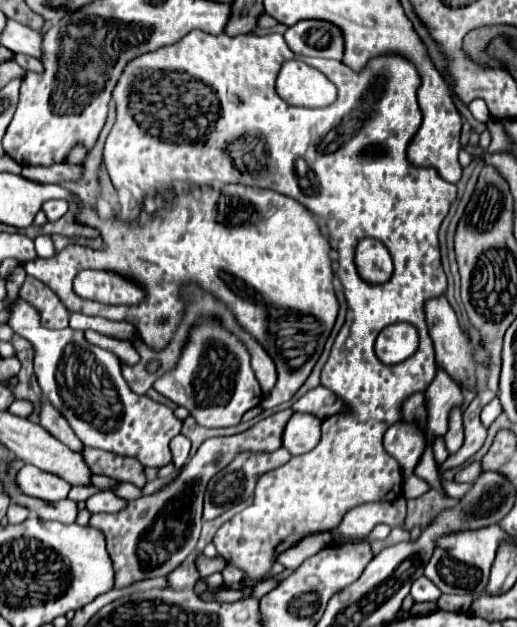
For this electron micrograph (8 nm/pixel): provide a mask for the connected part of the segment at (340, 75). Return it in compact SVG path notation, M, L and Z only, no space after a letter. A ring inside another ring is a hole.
M190 31L174 45L146 53L146 57L136 57L134 65L138 65L138 69L162 69L162 73L186 73L186 77L194 77L194 81L200 81L204 87L210 85L210 93L216 95L218 103L212 125L206 125L204 133L202 129L178 129L178 141L154 141L154 137L142 137L138 145L122 145L122 141L106 141L104 145L104 163L108 167L110 179L116 189L126 187L132 193L132 207L142 207L146 193L154 197L158 193L156 185L162 185L164 191L172 191L174 179L184 179L190 185L212 185L214 181L242 183L278 191L304 205L310 213L328 217L328 237L330 241L338 241L336 277L342 281L348 313L322 369L322 385L342 397L350 411L346 415L324 419L320 443L312 451L292 457L286 465L264 473L258 479L252 505L216 531L216 551L226 559L226 563L244 569L248 577L262 577L270 571L274 565L274 547L284 537L292 533L314 535L320 531L332 531L338 521L342 521L344 513L352 507L372 501L394 501L400 497L402 471L398 461L392 461L392 457L384 451L382 435L394 421L400 421L398 405L402 405L402 401L412 393L424 391L436 375L434 347L428 335L422 305L426 299L438 297L446 291L446 275L440 263L438 229L450 209L450 203L456 199L456 185L438 177L434 169L410 167L406 159L406 147L422 123L422 111L416 101L416 91L422 81L416 65L410 59L398 53L386 53L372 57L366 69L352 71L342 61L300 57L300 61L306 61L308 65L314 65L318 71L328 75L328 79L338 89L338 99L332 105L320 109L288 105L278 97L274 89L276 77L282 63L288 59L296 59L296 55L288 49L284 37L278 33L228 37L226 33L210 35L204 31ZM350 121L364 123L356 133L350 135ZM364 237L382 241L392 255L394 273L390 281L382 285L370 285L358 277L354 249ZM400 321L406 321L418 329L420 347L406 361L388 367L376 359L374 341L384 327Z

